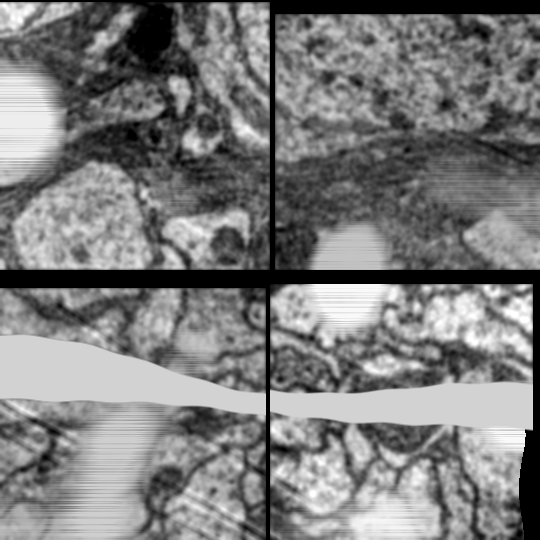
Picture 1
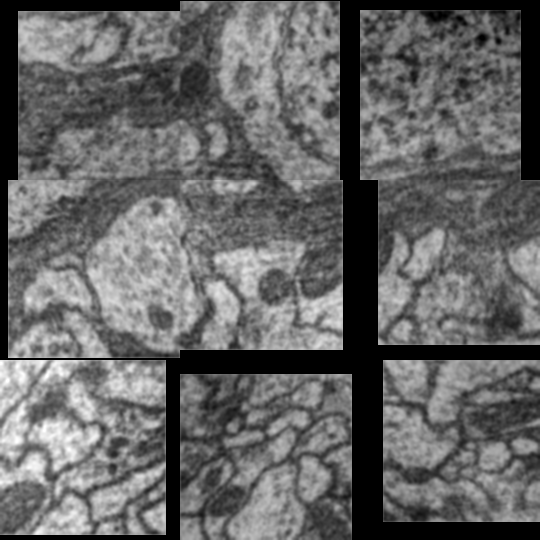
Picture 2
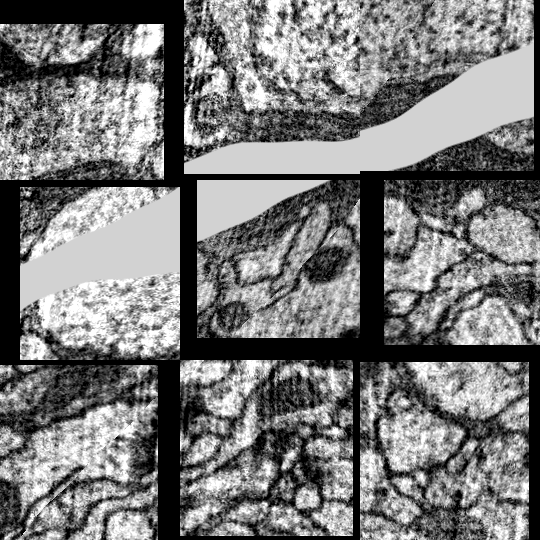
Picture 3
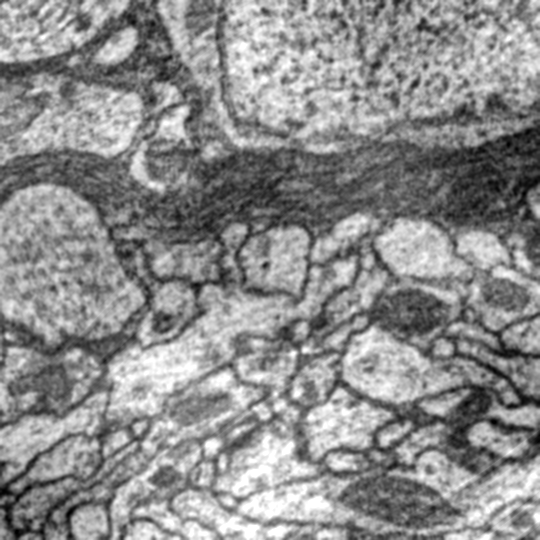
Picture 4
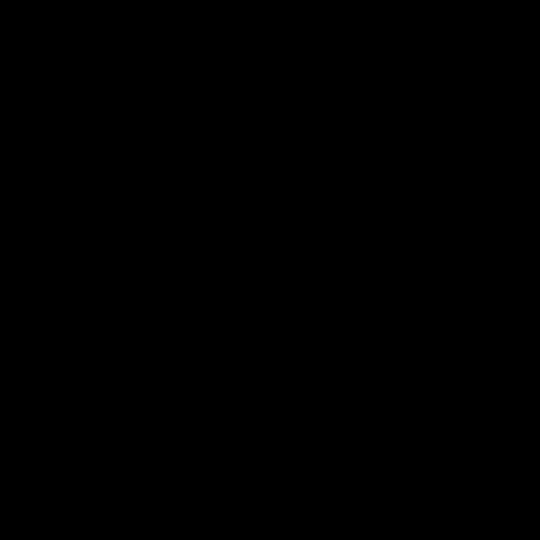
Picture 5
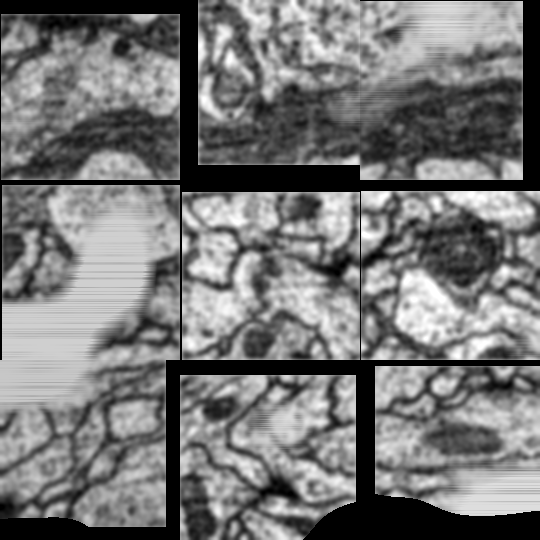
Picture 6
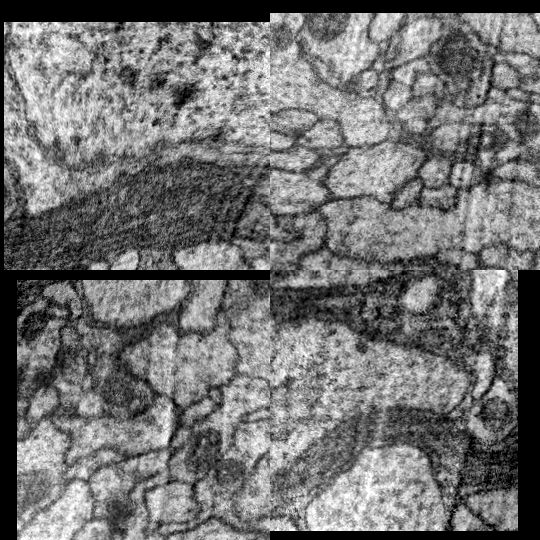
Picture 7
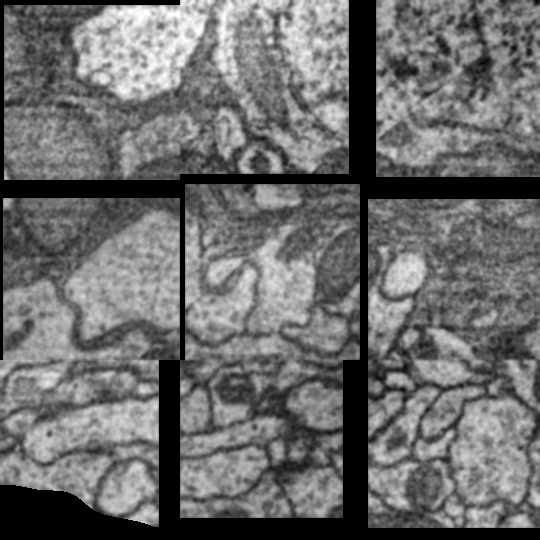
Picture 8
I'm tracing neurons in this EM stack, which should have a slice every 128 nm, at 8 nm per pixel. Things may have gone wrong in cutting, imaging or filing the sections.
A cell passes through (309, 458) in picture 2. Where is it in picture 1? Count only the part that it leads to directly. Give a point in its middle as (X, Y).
(253, 487)

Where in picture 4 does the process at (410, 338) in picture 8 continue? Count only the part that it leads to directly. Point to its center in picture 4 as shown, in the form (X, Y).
(300, 333)

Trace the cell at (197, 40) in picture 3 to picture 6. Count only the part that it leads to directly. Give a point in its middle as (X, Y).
(220, 32)

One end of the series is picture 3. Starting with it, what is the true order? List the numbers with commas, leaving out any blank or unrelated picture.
3, 4, 6, 7, 2, 1, 8

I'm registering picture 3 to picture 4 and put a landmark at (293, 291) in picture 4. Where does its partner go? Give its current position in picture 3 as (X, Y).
(393, 271)

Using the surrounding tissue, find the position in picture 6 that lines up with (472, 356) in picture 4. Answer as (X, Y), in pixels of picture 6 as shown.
(515, 296)

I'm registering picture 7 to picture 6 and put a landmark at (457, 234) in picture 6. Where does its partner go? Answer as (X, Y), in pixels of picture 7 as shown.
(456, 42)

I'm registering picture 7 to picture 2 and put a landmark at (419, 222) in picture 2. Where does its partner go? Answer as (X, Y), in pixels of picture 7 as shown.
(112, 260)

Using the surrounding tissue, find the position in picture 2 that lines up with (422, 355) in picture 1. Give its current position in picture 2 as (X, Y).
(514, 388)

